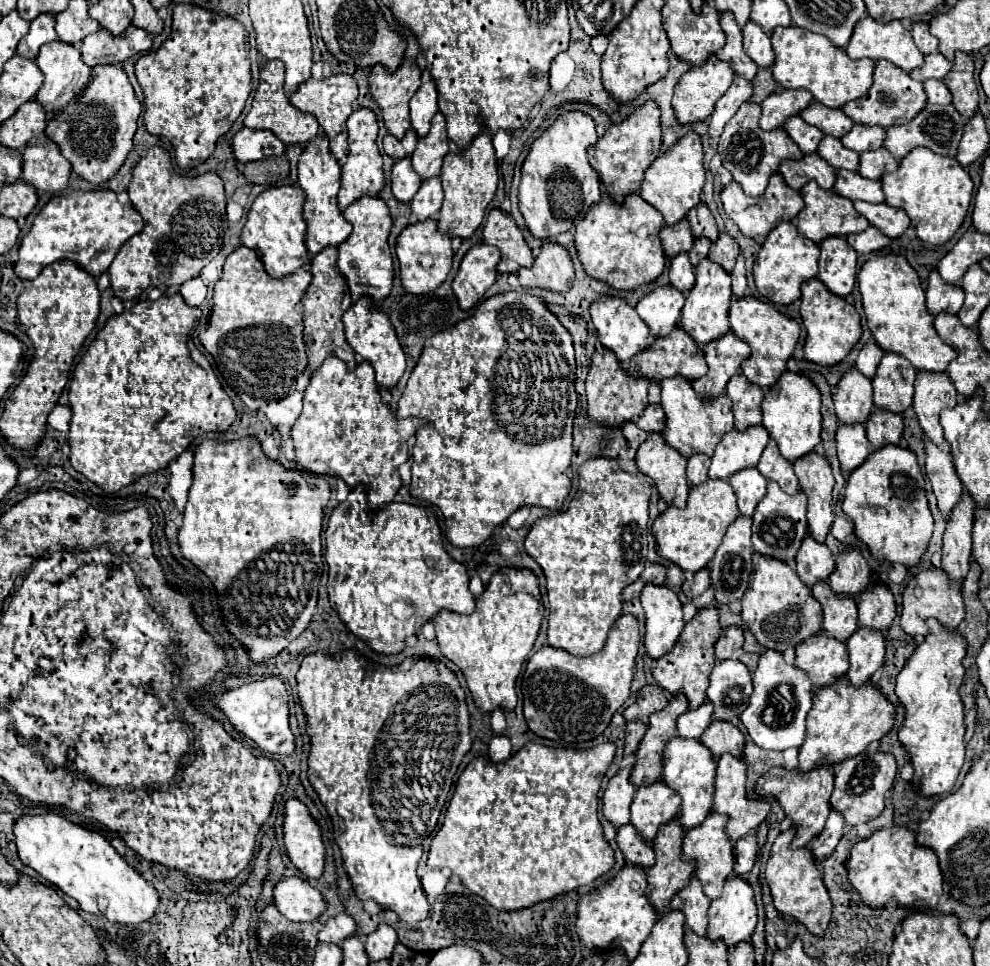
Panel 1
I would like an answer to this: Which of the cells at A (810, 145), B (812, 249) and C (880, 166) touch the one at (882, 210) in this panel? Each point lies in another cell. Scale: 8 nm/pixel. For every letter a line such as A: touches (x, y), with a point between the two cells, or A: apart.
A: apart
B: apart
C: apart

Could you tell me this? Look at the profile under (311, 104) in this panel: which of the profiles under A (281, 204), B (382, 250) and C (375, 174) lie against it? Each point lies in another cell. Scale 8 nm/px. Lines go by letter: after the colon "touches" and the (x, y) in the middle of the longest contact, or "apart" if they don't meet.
A: apart
B: apart
C: touches (346, 133)

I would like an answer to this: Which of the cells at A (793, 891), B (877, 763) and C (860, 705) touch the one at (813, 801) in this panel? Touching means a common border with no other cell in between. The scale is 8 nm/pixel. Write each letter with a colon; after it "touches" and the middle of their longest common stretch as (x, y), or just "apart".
A: touches (792, 840)
B: touches (833, 789)
C: touches (816, 765)

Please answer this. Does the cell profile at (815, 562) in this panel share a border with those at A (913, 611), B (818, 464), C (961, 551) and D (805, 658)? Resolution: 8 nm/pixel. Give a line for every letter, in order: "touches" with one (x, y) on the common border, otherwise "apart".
A: apart
B: touches (814, 538)
C: apart
D: apart

